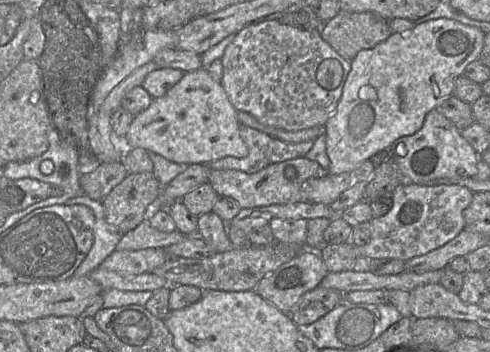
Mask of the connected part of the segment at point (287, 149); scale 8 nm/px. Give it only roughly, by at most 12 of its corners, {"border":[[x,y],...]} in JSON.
{"border":[[241,123],[249,151],[202,165],[253,174],[305,157],[313,140],[284,142]]}

